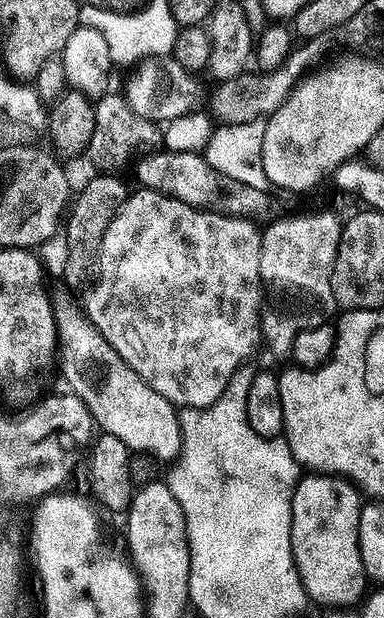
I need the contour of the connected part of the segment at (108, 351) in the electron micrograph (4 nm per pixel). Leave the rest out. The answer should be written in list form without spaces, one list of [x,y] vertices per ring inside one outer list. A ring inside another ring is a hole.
[[[57,284],[56,287],[53,285],[50,290],[58,339],[58,370],[64,373],[68,381],[67,389],[84,401],[92,414],[93,423],[103,433],[118,436],[118,440],[122,440],[122,444],[126,444],[133,452],[150,453],[161,463],[171,463],[180,453],[180,416],[177,407],[166,400],[166,396],[158,396],[158,392],[154,392],[154,388],[150,388],[150,384],[146,384],[146,380],[142,380],[134,368],[126,365],[120,353],[101,336],[83,305],[78,298],[76,302],[72,294],[75,294],[73,287],[63,284]]]

